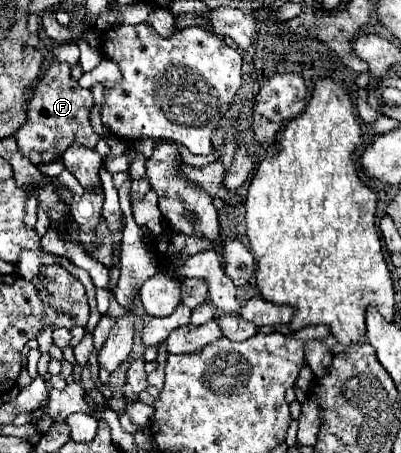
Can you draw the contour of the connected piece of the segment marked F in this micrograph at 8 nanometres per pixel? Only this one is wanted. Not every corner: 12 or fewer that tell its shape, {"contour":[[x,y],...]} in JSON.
{"contour":[[54,62],[16,132],[34,166],[94,148],[92,92]]}

